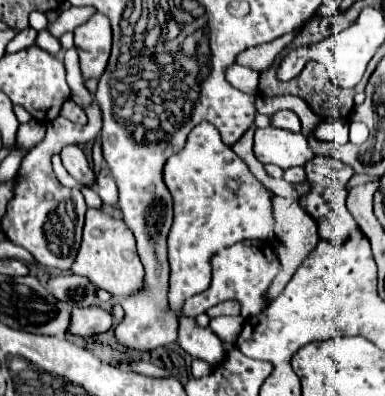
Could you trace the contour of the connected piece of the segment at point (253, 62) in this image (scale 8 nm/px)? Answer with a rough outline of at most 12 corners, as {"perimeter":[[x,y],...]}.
{"perimeter":[[297,32],[269,44],[247,48],[235,60],[261,72],[269,68],[279,52]]}

